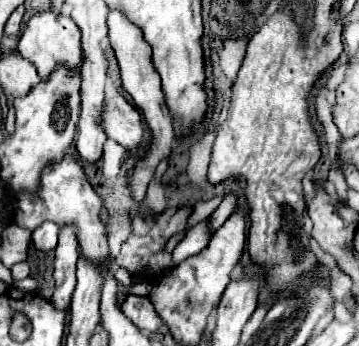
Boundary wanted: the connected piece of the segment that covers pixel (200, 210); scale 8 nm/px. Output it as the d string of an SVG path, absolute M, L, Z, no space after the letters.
M216 195L216 197L208 199L208 201L198 201L198 203L194 205L194 211L192 211L190 219L188 219L188 227L196 225L196 223L204 221L208 215L212 215L212 211L220 205L220 201L222 201L222 199L224 199L222 195Z

